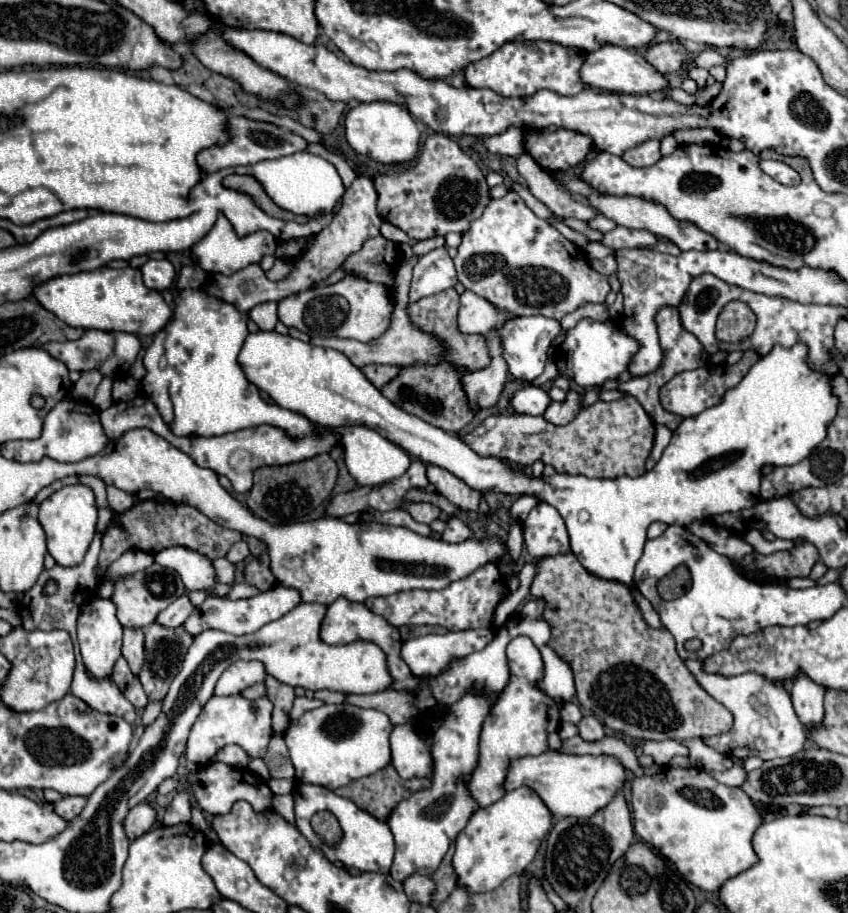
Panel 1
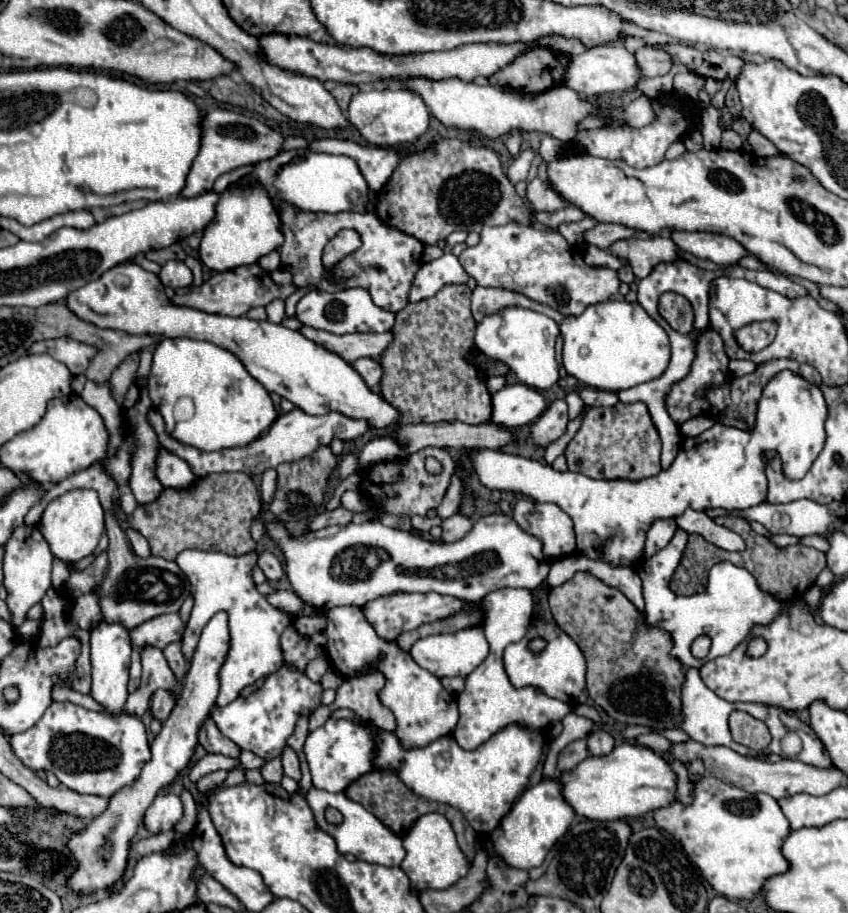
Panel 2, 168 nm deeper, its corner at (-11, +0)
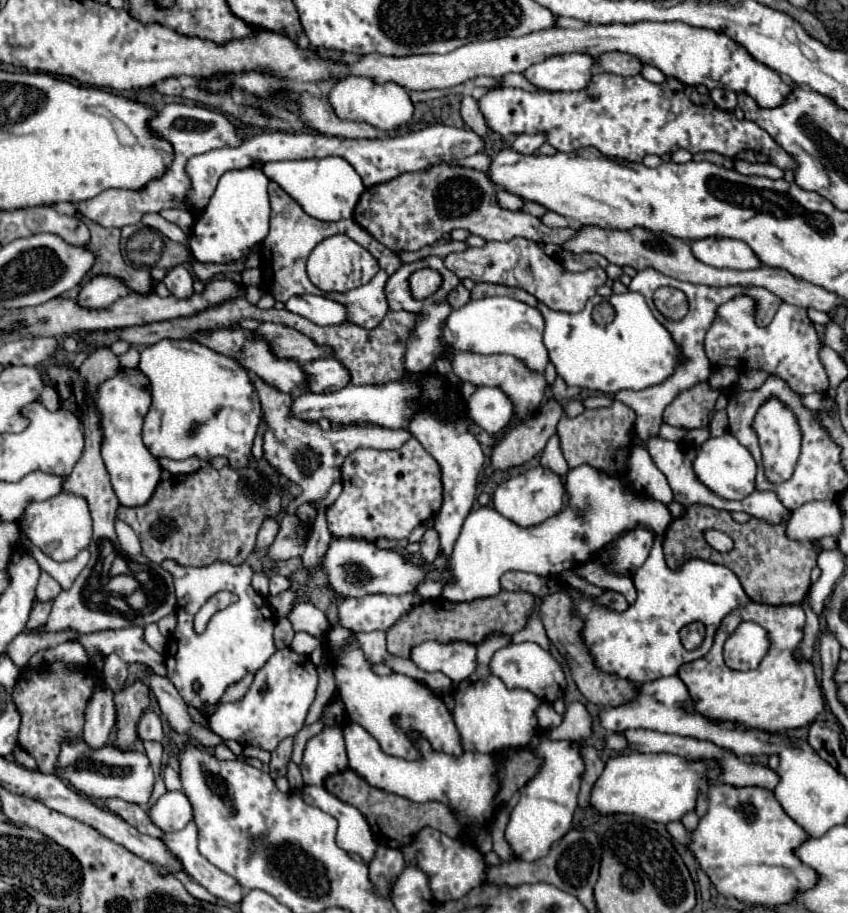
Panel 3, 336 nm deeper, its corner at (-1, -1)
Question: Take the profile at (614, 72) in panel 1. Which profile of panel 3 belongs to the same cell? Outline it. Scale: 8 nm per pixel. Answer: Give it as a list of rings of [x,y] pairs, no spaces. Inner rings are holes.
[[[560,54],[532,64],[524,76],[540,90],[574,92],[588,86],[594,58],[588,54]]]

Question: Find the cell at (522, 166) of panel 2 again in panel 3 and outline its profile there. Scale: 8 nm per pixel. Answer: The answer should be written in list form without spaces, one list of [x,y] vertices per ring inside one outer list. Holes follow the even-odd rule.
[[[520,134],[512,142],[512,148],[520,154],[534,154],[546,142],[544,134]]]

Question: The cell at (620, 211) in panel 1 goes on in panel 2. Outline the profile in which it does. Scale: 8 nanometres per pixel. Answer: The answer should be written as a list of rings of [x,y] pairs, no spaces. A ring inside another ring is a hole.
[[[670,231],[670,237],[682,251],[688,251],[698,259],[708,259],[716,265],[730,265],[746,255],[746,249],[738,241],[718,233]]]

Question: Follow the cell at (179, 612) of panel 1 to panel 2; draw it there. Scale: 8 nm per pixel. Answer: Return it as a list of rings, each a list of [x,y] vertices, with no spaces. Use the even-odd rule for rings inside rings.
[[[178,613],[158,615],[158,617],[138,625],[138,629],[130,631],[132,645],[136,645],[136,647],[156,645],[156,647],[164,649],[170,641],[180,641],[182,639],[184,627],[186,627],[186,623],[180,619]]]

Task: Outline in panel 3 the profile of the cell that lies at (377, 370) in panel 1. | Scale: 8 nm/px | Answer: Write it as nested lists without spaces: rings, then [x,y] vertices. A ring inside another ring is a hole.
[[[318,358],[302,366],[306,380],[308,380],[308,390],[318,392],[318,394],[328,394],[348,386],[350,384],[350,374],[348,370],[336,360],[336,358]]]

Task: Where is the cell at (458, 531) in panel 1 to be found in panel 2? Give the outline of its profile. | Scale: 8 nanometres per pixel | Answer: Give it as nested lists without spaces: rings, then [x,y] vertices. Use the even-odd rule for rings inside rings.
[[[456,513],[456,515],[448,517],[448,519],[442,523],[442,529],[444,529],[442,539],[444,539],[446,543],[452,543],[452,541],[462,539],[462,537],[472,529],[472,521],[470,521],[466,515]]]

